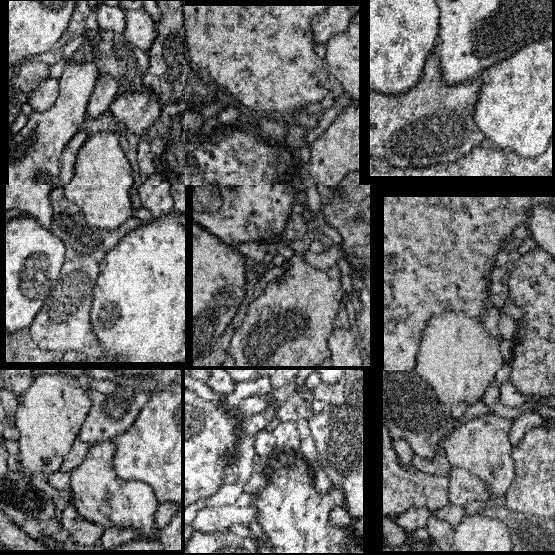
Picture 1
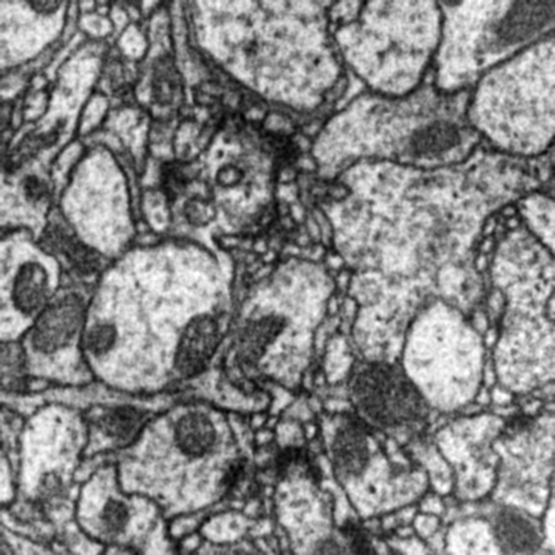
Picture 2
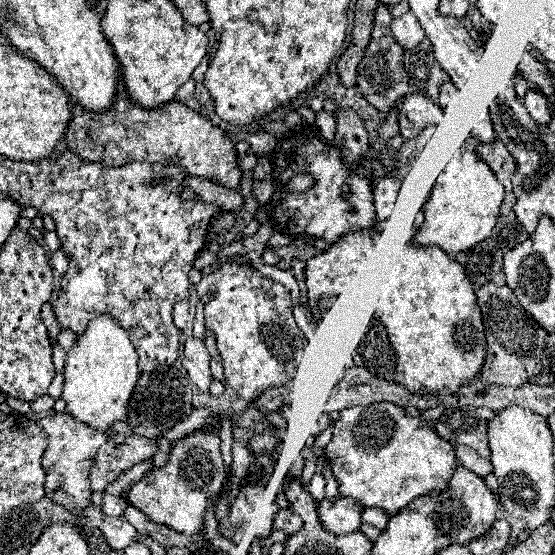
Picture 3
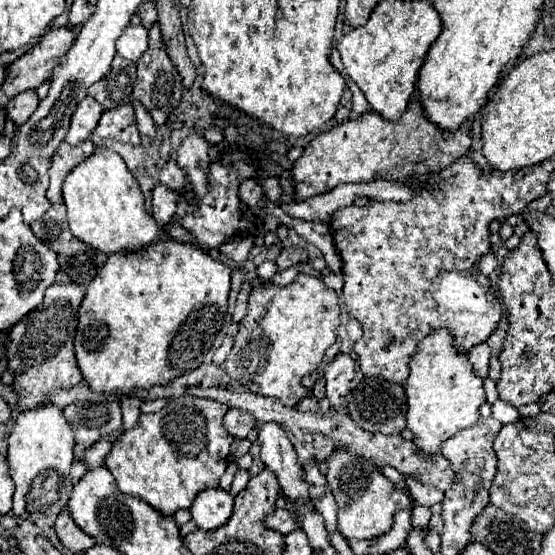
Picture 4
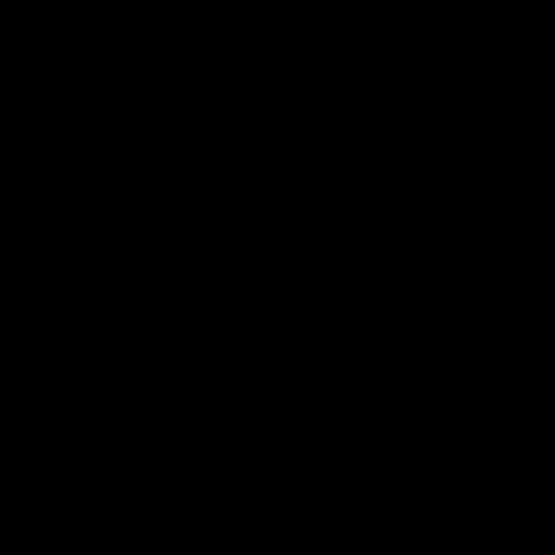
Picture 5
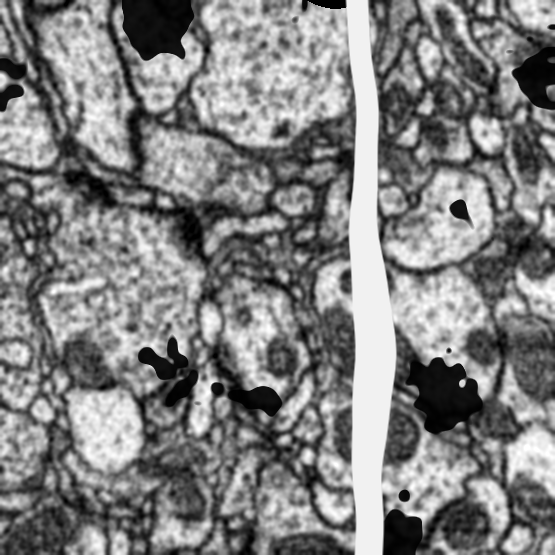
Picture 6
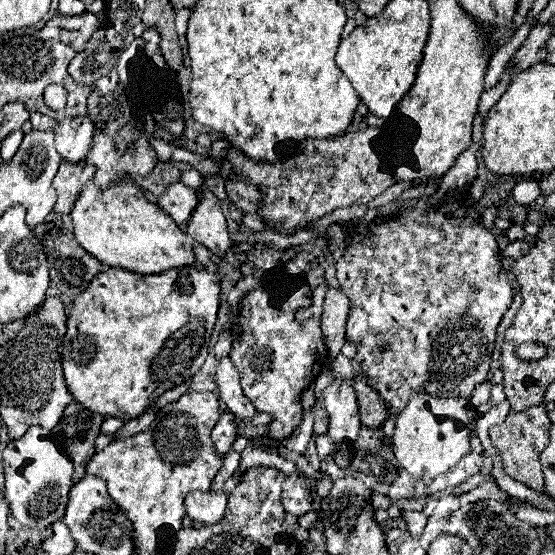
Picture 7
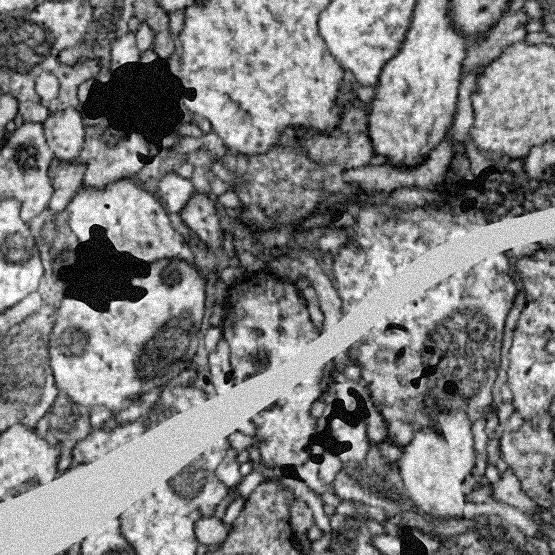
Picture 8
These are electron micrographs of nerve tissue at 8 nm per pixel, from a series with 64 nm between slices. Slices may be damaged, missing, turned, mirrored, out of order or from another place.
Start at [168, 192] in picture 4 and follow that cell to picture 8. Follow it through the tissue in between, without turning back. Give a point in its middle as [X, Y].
[177, 192]

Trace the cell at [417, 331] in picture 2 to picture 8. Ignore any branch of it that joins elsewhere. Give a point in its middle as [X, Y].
[443, 475]

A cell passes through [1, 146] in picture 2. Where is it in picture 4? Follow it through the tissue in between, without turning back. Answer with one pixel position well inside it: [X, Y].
[1, 151]

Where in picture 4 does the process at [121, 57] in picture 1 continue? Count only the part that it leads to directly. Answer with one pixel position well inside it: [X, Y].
[112, 92]

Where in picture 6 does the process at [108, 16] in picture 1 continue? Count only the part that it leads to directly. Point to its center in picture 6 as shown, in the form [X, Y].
[485, 7]

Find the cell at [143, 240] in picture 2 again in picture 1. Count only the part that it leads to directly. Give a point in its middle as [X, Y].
[69, 224]

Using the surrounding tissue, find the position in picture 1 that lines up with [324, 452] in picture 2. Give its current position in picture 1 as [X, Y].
[317, 458]

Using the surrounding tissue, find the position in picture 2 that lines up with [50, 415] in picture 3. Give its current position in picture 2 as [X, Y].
[492, 412]

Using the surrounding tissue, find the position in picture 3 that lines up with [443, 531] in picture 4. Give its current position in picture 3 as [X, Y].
[95, 523]

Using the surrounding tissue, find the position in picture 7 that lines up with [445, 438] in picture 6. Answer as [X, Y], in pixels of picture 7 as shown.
[128, 437]

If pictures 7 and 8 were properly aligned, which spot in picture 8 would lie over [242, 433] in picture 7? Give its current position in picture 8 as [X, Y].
[251, 455]

